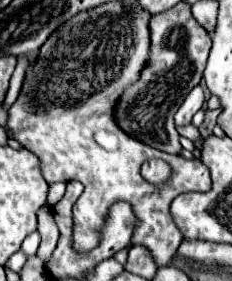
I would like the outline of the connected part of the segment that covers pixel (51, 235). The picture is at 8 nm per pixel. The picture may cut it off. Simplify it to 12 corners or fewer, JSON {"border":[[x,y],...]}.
{"border":[[50,207],[38,211],[38,257],[48,261],[58,241]]}

